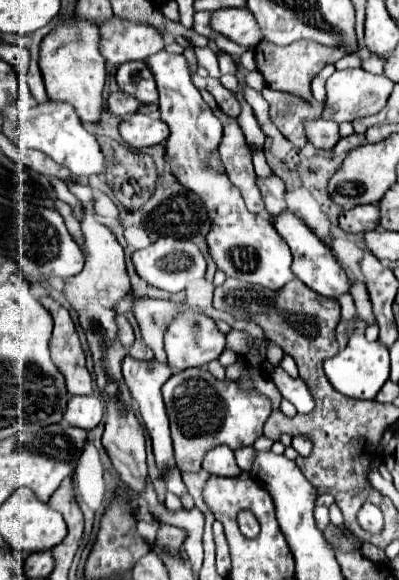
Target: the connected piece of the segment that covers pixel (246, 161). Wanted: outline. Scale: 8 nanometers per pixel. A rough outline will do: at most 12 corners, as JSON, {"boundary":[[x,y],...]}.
{"boundary":[[207,90],[201,96],[223,124],[219,154],[247,208],[263,214],[251,152],[237,120]]}

